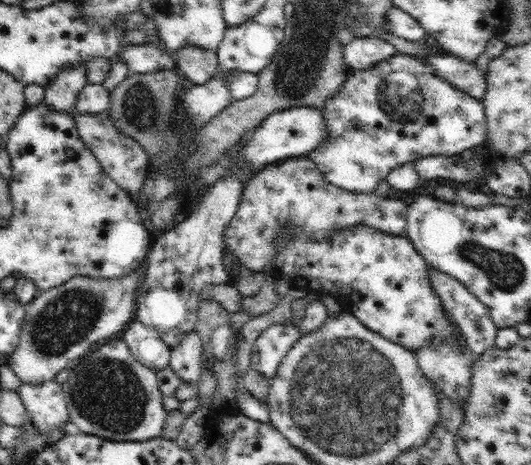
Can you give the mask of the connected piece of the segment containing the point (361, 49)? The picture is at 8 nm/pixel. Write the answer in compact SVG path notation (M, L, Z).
M354 38L343 47L344 62L352 71L366 69L382 59L390 58L395 46L382 38Z

